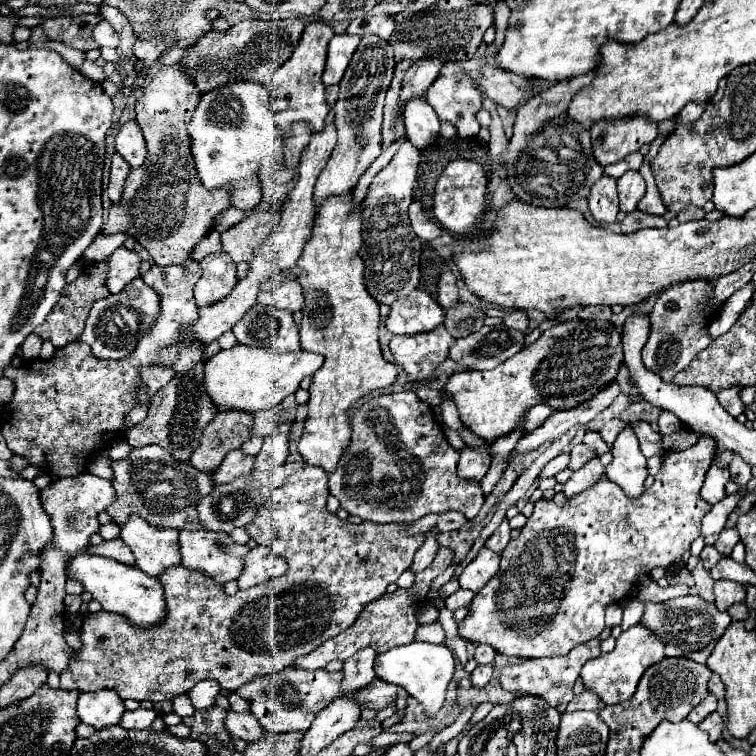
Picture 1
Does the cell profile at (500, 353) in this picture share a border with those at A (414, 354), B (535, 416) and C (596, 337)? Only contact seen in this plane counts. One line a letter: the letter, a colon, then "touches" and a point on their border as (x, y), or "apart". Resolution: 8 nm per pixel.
A: touches (450, 348)
B: apart
C: touches (494, 366)

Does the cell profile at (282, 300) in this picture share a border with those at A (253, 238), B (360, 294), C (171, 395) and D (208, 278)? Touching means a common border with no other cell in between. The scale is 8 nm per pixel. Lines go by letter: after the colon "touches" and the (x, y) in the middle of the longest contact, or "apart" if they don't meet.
A: apart
B: touches (302, 294)
C: apart
D: apart

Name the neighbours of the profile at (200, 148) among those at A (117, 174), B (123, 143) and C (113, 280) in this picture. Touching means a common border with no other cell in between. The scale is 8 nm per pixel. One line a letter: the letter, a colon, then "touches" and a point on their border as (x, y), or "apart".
A: apart
B: apart
C: apart

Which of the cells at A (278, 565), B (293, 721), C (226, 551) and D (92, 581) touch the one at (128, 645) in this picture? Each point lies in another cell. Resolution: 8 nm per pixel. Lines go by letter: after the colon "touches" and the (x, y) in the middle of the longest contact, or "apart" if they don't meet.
A: touches (270, 578)
B: touches (264, 674)
C: touches (204, 573)
D: touches (136, 624)

